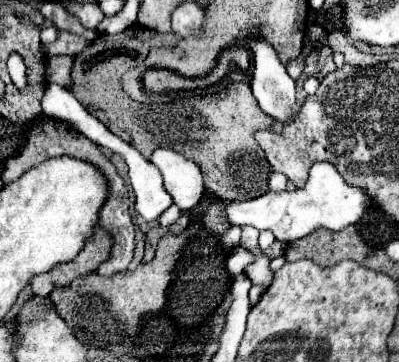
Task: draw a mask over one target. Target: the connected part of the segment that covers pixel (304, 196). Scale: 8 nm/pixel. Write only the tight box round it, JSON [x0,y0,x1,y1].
[218,162,374,242]

